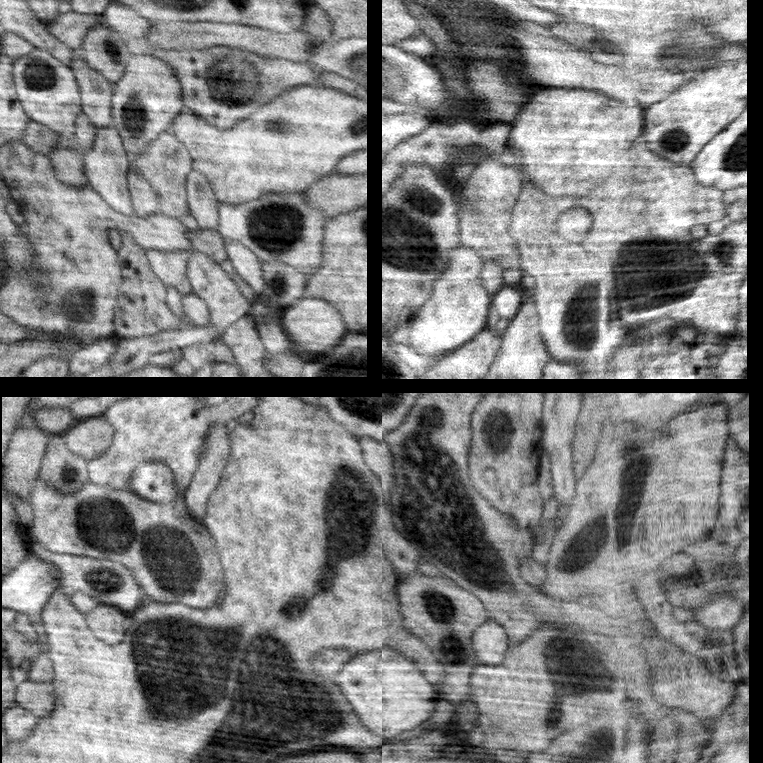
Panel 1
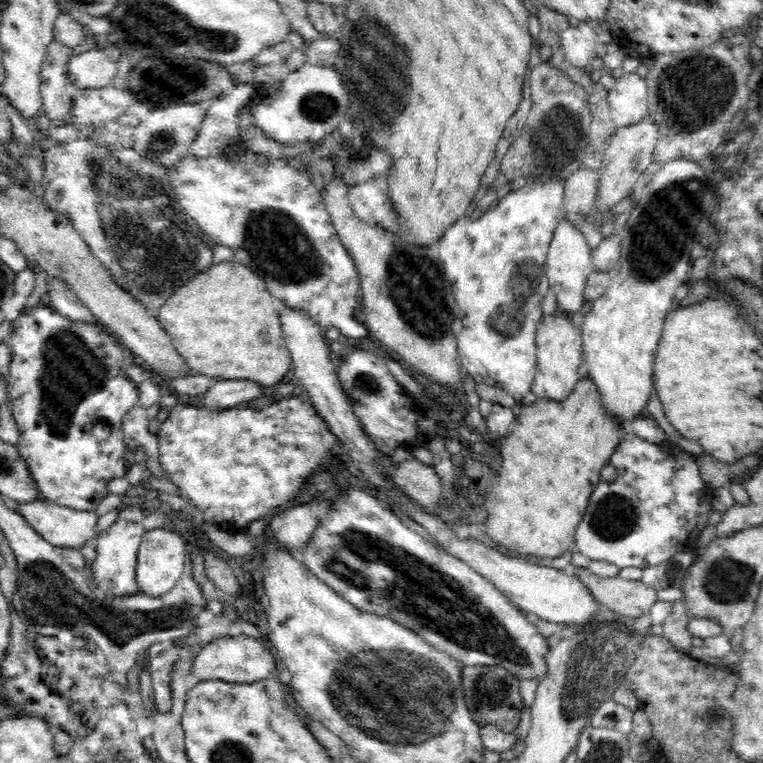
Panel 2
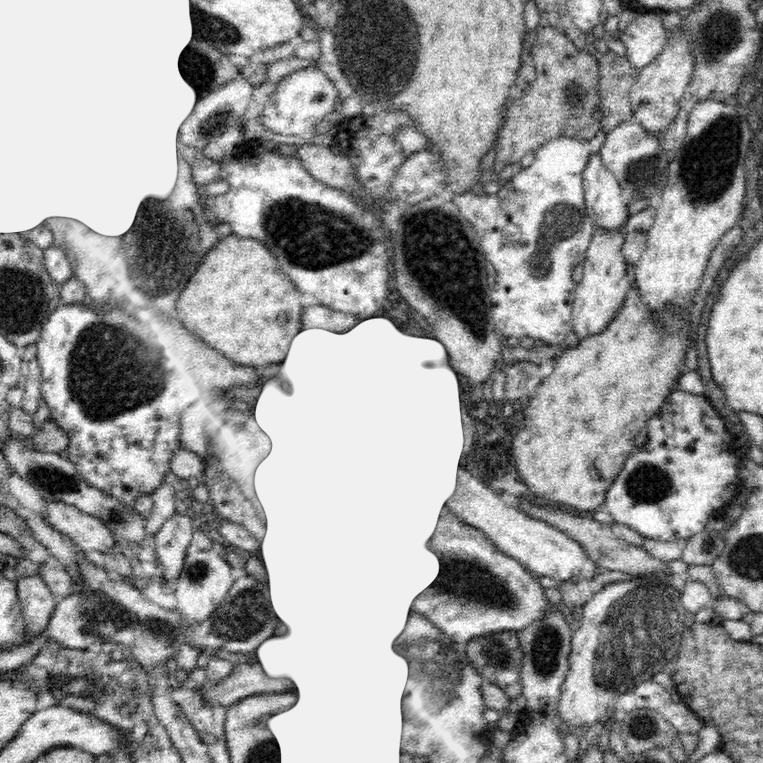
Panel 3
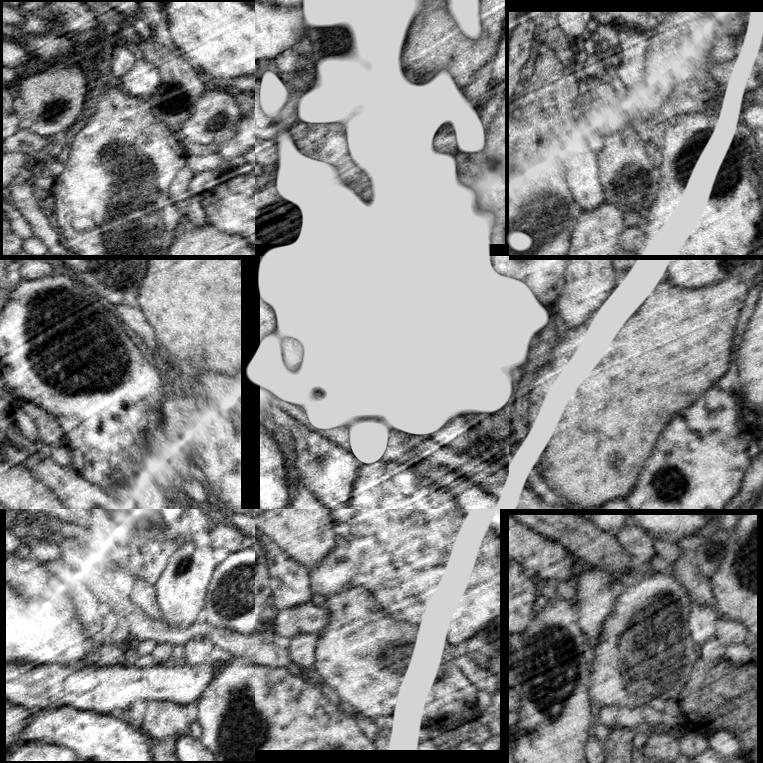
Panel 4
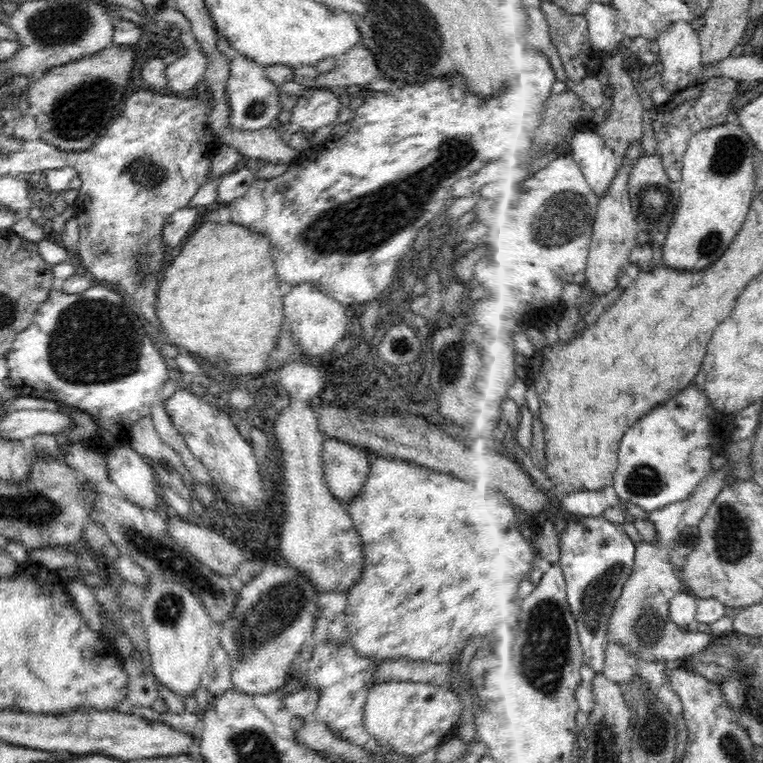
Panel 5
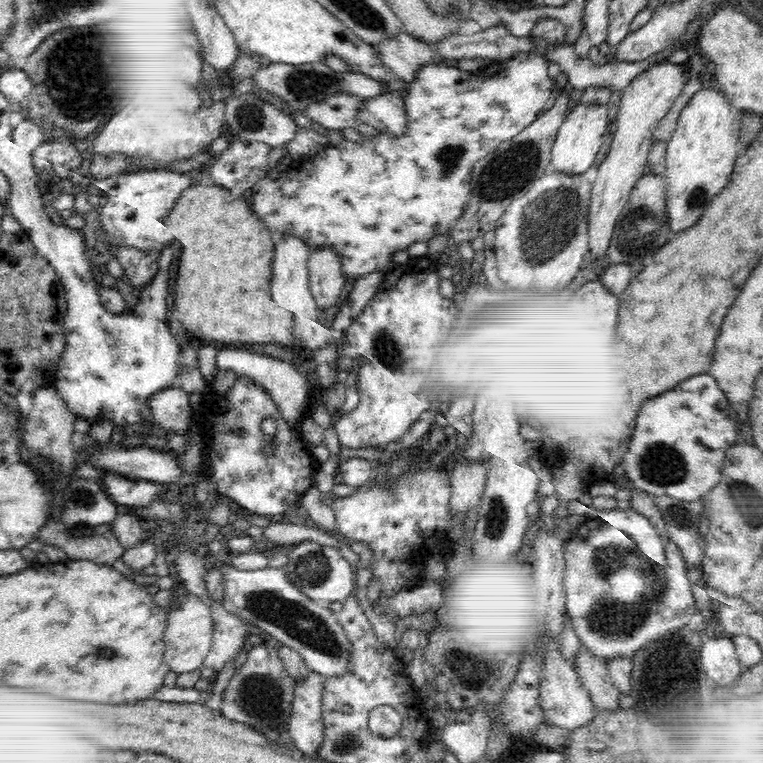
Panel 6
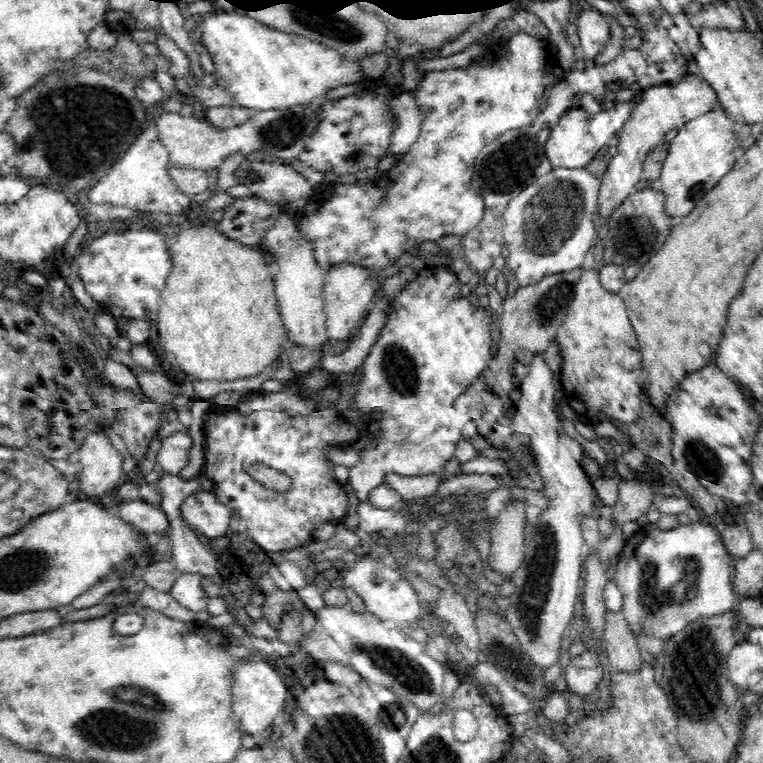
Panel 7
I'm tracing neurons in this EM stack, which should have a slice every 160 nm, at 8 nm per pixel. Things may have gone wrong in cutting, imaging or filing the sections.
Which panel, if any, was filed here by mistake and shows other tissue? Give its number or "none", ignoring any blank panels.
1

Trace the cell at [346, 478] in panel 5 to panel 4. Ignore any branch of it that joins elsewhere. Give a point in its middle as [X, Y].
[329, 471]

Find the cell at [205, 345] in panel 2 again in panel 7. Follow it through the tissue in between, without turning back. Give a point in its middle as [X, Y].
[219, 317]

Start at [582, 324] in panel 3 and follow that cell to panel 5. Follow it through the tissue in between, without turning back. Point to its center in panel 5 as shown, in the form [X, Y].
[615, 230]

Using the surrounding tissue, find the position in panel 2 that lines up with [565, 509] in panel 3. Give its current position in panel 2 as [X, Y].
[543, 546]

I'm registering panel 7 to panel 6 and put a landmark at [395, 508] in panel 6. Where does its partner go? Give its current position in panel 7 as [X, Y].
[436, 527]

